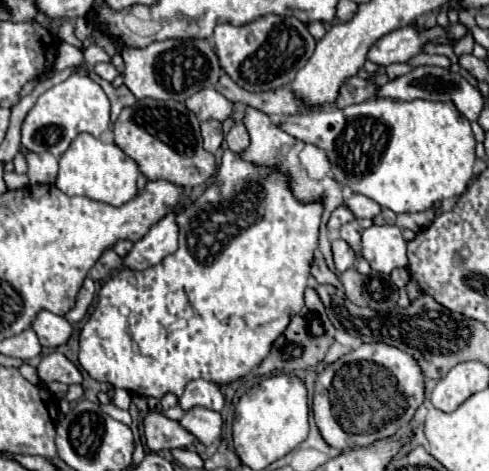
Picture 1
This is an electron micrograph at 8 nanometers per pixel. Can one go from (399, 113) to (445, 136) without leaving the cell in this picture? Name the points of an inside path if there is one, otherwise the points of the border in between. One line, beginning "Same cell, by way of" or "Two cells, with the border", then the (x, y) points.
Same cell, by way of (410, 107)

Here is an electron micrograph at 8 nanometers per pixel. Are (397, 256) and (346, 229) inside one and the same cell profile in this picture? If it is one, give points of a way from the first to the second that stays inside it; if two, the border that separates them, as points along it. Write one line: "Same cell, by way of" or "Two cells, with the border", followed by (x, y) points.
Two cells, with the border (360, 255), (362, 248), (362, 233), (367, 228), (370, 228), (375, 224)

